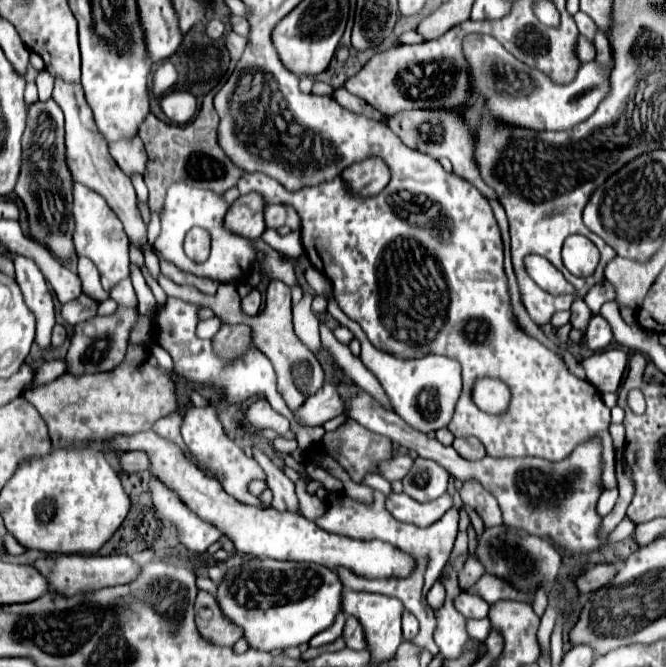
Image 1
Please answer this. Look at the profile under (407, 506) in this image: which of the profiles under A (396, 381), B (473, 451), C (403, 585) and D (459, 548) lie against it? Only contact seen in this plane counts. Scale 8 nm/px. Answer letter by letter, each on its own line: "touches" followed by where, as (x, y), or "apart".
A: apart
B: apart
C: touches (409, 522)
D: apart

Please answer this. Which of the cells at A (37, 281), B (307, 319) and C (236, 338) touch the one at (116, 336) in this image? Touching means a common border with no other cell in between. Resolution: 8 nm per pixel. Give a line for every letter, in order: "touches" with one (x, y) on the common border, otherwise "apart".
A: apart
B: apart
C: apart

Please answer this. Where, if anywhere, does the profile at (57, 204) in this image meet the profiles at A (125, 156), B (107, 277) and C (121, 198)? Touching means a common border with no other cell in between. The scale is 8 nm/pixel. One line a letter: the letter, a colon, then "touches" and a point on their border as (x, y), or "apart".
A: apart
B: touches (73, 218)
C: touches (64, 138)

